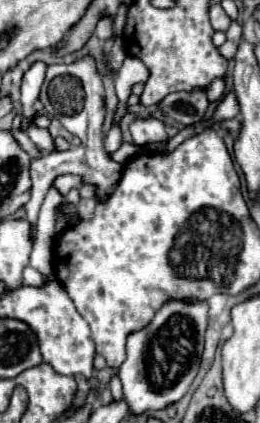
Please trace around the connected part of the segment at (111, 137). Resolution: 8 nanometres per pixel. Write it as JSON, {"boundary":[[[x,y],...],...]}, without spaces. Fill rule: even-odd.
{"boundary":[[[116,125],[116,127],[112,127],[112,131],[104,137],[104,149],[106,149],[108,153],[114,153],[120,145],[122,145],[122,135],[120,135],[120,129],[118,129],[118,125]]]}

